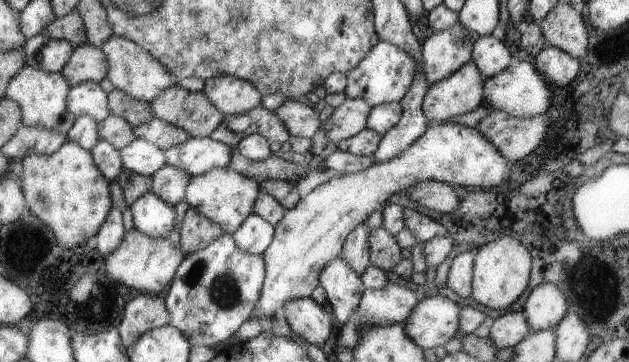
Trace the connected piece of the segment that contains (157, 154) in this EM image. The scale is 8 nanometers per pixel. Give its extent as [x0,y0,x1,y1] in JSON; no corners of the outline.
[121,138,167,177]

